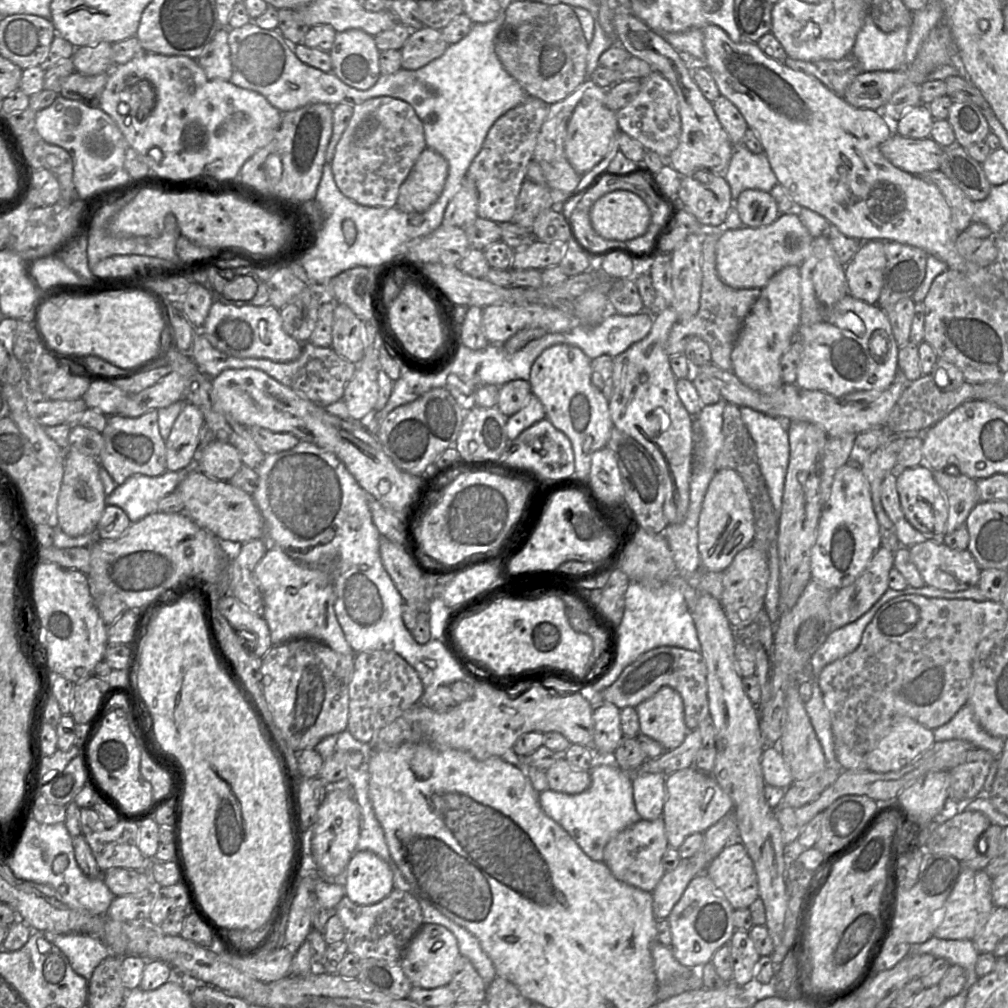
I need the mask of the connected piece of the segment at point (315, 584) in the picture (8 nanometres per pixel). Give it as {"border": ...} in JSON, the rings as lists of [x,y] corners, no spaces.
{"border":[[[270,547],[254,568],[254,581],[263,598],[265,619],[272,645],[295,638],[314,639],[326,644],[337,653],[355,656],[345,639],[335,611],[335,592],[331,576],[317,567],[301,564],[290,558],[279,547]]]}

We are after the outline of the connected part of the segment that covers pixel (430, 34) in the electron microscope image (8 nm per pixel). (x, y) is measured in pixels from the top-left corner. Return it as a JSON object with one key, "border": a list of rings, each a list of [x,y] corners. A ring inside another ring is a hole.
{"border":[[[423,27],[412,31],[400,50],[401,67],[406,70],[417,70],[431,61],[441,57],[448,44],[443,39],[440,30]]]}

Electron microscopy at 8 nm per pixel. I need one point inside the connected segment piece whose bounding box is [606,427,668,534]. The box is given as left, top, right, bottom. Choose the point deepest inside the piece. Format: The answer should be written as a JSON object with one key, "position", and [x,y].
{"position":[644,491]}

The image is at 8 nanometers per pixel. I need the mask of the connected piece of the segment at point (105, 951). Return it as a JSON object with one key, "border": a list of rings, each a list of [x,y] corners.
{"border":[[[85,933],[51,934],[51,941],[67,956],[73,970],[88,982],[95,968],[113,955],[100,939]]]}

